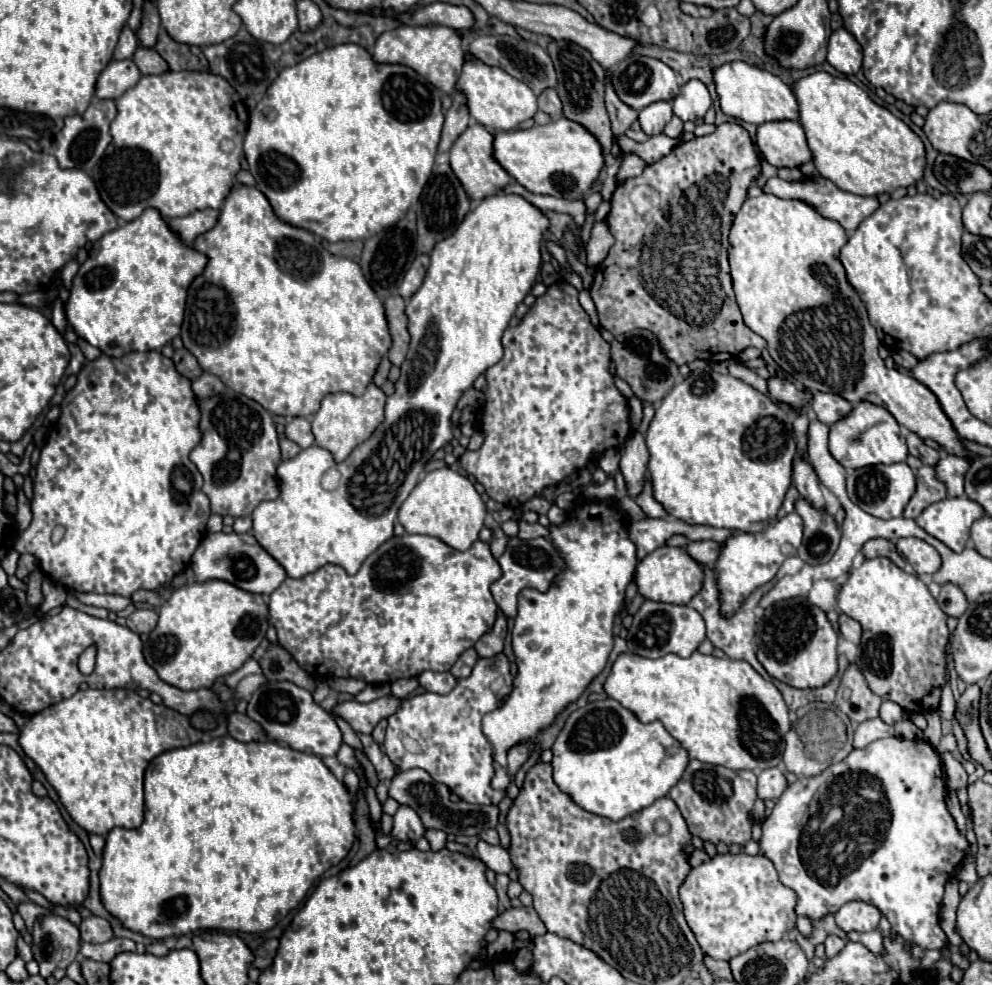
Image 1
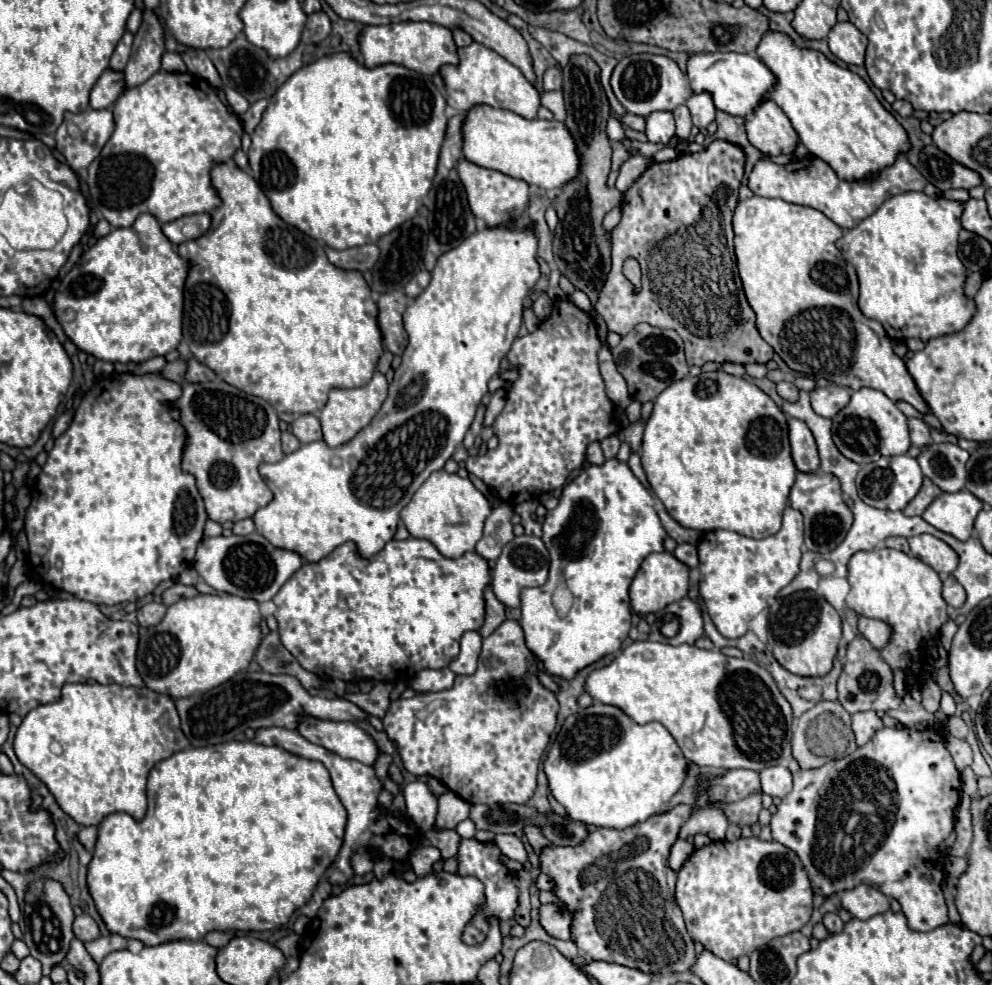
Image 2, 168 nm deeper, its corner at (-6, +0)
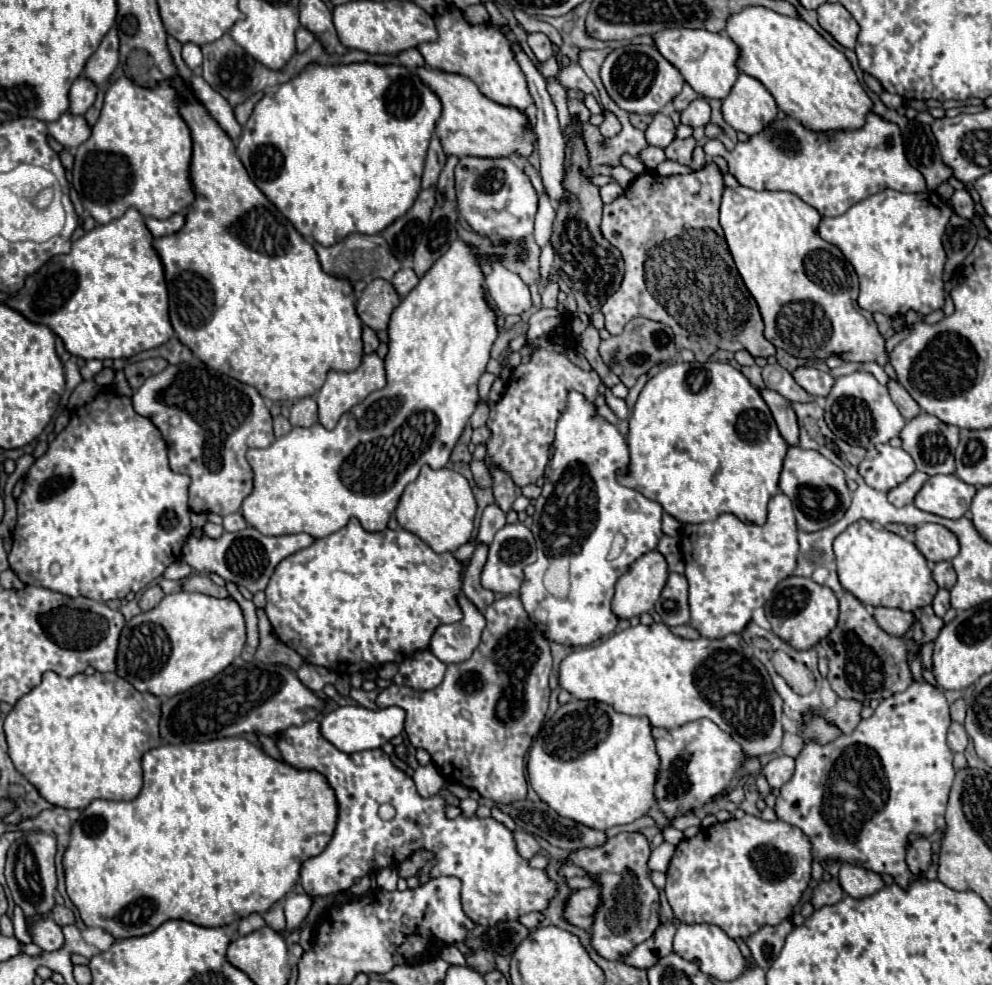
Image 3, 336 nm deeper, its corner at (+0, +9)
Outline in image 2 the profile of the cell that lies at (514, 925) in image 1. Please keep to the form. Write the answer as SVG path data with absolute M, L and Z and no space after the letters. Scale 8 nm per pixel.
M544 904L538 910L540 926L552 936L560 940L570 940L570 914L556 904Z

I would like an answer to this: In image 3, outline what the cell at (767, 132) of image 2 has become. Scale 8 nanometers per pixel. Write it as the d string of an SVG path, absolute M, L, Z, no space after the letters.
M738 73L728 97L722 99L724 121L746 135L760 133L772 119L776 119L778 107L770 91L754 77Z

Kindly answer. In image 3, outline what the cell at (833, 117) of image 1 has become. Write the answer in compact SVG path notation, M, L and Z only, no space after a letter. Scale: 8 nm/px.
M750 5L728 17L726 35L740 49L736 67L762 81L786 115L814 131L858 129L864 125L872 101L858 83L850 61L804 19Z

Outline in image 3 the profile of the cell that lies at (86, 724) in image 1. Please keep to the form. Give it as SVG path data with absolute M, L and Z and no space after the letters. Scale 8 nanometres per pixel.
M48 671L40 685L30 689L4 719L8 755L20 775L56 807L84 809L94 799L134 799L142 789L142 755L160 745L160 699L136 691L116 673L60 677Z

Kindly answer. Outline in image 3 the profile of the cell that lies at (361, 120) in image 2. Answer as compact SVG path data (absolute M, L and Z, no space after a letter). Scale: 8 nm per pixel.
M308 65L300 75L256 103L236 153L254 185L266 193L298 233L330 247L350 233L380 233L412 207L420 193L424 159L440 109L440 99L408 67Z

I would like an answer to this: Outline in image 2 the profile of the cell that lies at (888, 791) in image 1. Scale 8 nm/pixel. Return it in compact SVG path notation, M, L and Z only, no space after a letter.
M884 728L884 730L876 732L874 738L866 746L858 748L856 752L852 752L840 760L832 760L818 770L798 770L794 774L792 792L782 798L776 814L772 814L770 830L772 830L772 838L776 842L780 842L780 844L788 846L792 852L796 852L804 870L808 872L814 894L820 894L820 896L824 896L824 900L828 900L830 896L838 894L840 890L852 890L852 886L858 886L858 884L876 886L884 896L890 896L900 902L902 912L908 918L908 926L912 930L928 932L928 930L948 924L948 908L946 908L946 900L942 894L942 882L946 878L946 872L944 872L946 858L940 852L940 842L944 842L954 830L954 810L956 810L958 802L960 802L960 774L952 762L950 752L944 746L944 738L940 736L940 732L928 728L928 730L914 730L914 734L912 734L908 728Z

